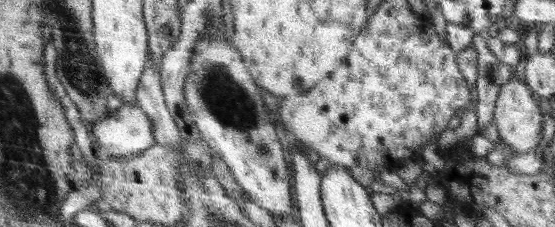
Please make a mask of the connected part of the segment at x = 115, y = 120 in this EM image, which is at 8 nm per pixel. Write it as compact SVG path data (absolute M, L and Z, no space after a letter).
M138 104L122 105L112 116L92 125L100 156L126 157L144 153L156 144L153 121Z

